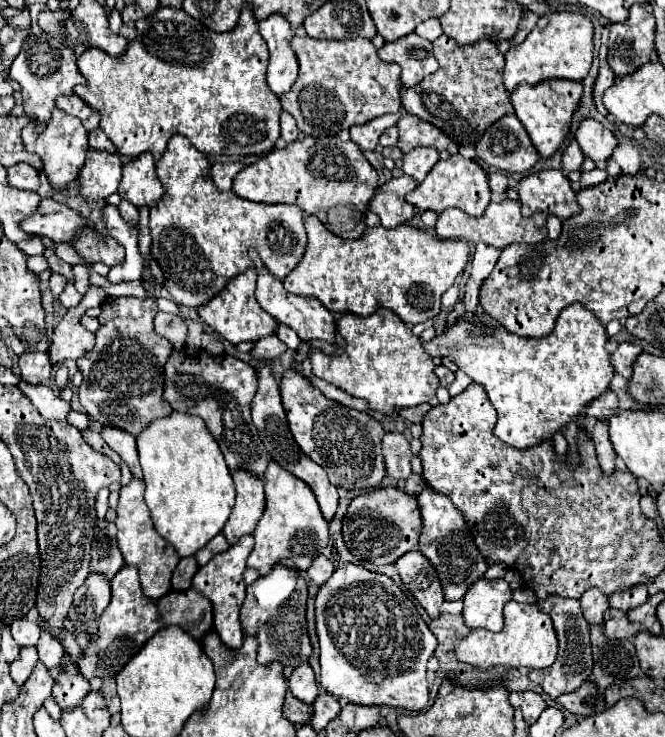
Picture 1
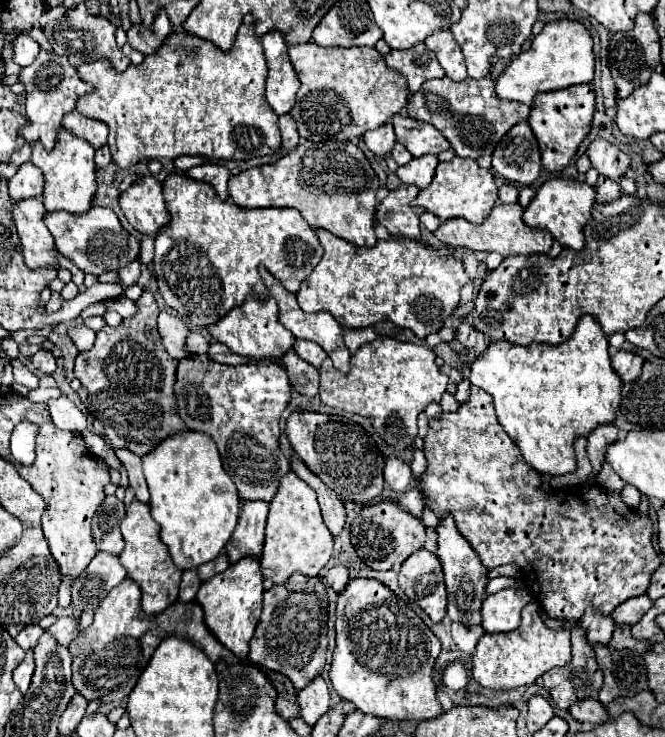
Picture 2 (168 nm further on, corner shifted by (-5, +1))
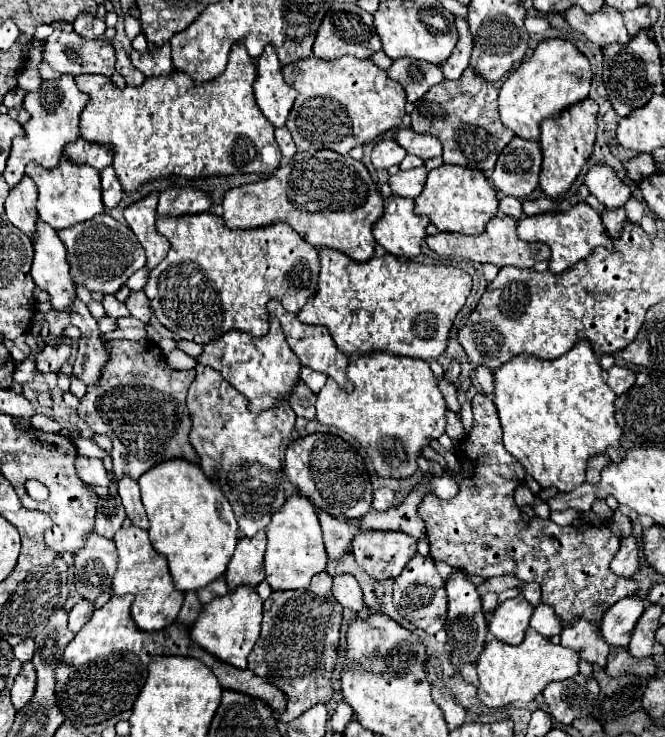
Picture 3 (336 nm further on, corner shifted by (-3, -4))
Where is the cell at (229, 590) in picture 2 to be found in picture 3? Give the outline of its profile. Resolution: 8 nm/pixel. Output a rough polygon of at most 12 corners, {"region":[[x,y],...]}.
{"region":[[256,587],[206,603],[190,637],[238,669],[260,635]]}

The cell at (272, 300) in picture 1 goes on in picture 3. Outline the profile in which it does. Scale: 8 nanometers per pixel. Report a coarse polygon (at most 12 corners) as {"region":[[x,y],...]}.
{"region":[[270,299],[288,345],[302,365],[332,377],[346,391],[344,359],[326,327],[302,323]]}

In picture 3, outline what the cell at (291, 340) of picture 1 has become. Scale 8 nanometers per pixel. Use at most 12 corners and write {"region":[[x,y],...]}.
{"region":[[300,369],[300,379],[318,393],[326,383],[326,375],[312,371]]}

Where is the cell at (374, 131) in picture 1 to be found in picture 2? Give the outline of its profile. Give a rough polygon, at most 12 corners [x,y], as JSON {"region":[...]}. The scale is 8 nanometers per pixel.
{"region":[[390,122],[364,134],[374,156],[388,156],[396,144]]}

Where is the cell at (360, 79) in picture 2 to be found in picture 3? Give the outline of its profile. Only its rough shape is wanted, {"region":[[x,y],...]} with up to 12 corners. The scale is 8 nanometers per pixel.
{"region":[[370,59],[284,65],[298,151],[346,155],[400,127],[404,89]]}

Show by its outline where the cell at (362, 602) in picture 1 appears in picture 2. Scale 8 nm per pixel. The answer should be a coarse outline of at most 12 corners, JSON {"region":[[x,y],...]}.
{"region":[[390,588],[338,596],[330,680],[384,720],[442,714],[440,640]]}

